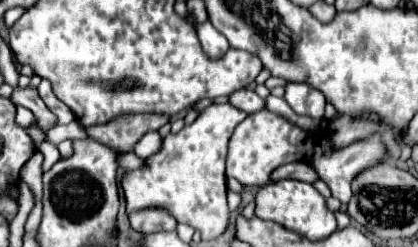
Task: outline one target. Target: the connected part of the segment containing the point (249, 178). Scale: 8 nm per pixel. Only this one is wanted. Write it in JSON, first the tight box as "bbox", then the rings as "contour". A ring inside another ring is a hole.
{"bbox":[226,109,388,203],"contour":[[[262,109],[258,113],[248,115],[236,127],[228,147],[226,175],[238,179],[242,185],[262,187],[270,183],[270,173],[276,167],[292,161],[306,161],[318,173],[318,177],[330,187],[332,197],[340,199],[342,203],[348,203],[352,197],[352,189],[350,189],[352,181],[362,171],[382,163],[384,159],[388,159],[388,147],[386,143],[382,143],[382,137],[378,133],[370,135],[368,139],[358,139],[348,147],[334,149],[326,131],[304,131],[298,125],[290,123],[286,117]]]}

